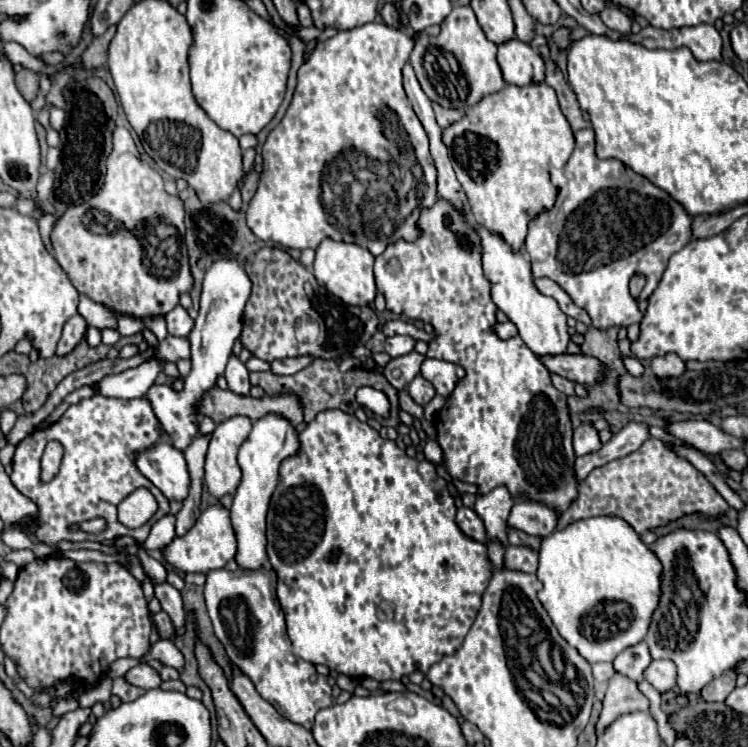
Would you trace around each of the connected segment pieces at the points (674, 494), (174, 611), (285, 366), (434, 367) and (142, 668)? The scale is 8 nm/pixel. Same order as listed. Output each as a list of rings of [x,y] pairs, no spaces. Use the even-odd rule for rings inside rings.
[[[647,438],[643,446],[625,458],[593,468],[579,484],[579,498],[559,516],[557,530],[571,522],[591,516],[619,516],[629,522],[639,534],[665,526],[685,514],[703,514],[705,518],[719,518],[729,510],[729,504],[713,488],[713,484],[685,458],[679,458],[661,440]]]
[[[165,582],[165,584],[155,586],[155,596],[161,602],[163,612],[171,616],[171,622],[175,624],[175,636],[183,636],[185,634],[185,610],[183,610],[181,592]]]
[[[311,356],[273,360],[273,362],[271,362],[271,372],[279,374],[279,376],[287,376],[287,374],[295,374],[295,372],[303,370],[303,368],[305,368],[305,366],[309,366],[311,362],[313,362],[313,358],[311,358]]]
[[[425,358],[425,362],[421,364],[421,376],[435,386],[437,394],[447,398],[453,392],[457,380],[465,376],[465,372],[463,372],[463,368],[447,362],[447,360]]]
[[[139,664],[135,668],[131,668],[127,674],[125,674],[127,682],[129,684],[135,684],[135,686],[141,686],[145,690],[151,690],[151,688],[159,688],[161,686],[161,676],[155,668],[151,668],[149,664]]]

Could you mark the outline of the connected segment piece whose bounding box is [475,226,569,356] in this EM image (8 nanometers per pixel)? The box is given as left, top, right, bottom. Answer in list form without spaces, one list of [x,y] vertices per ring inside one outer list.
[[[479,226],[475,230],[481,236],[483,270],[485,270],[487,278],[489,278],[489,282],[493,284],[491,286],[491,296],[493,296],[493,302],[497,304],[497,308],[507,314],[507,318],[517,326],[521,340],[537,356],[565,354],[567,344],[569,344],[567,316],[561,312],[555,298],[547,298],[535,288],[529,256],[525,256],[525,252],[513,252],[509,248],[509,244],[505,244],[505,240],[501,236],[491,234],[483,226]]]

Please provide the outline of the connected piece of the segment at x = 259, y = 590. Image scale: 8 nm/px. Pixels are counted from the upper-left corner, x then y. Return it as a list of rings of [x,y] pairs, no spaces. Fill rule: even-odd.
[[[263,566],[261,570],[213,570],[207,574],[205,582],[205,602],[207,610],[215,628],[215,634],[219,642],[225,646],[225,652],[229,660],[245,674],[251,678],[255,684],[257,692],[287,720],[301,724],[303,728],[311,730],[313,728],[313,718],[321,708],[327,708],[333,704],[331,696],[331,686],[327,684],[327,676],[319,674],[311,662],[305,662],[297,658],[291,650],[291,640],[287,636],[287,626],[285,626],[285,614],[281,610],[281,604],[275,596],[275,570],[271,566]]]

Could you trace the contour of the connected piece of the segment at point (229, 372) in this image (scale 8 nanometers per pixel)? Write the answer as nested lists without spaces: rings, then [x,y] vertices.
[[[233,356],[229,358],[223,376],[227,378],[227,386],[229,386],[231,392],[241,394],[241,396],[247,396],[249,394],[249,390],[251,390],[249,370],[245,368],[245,364],[239,358],[233,358]]]

